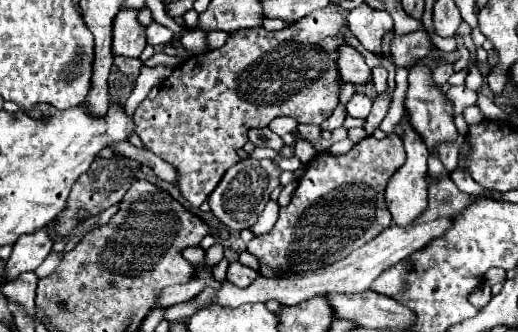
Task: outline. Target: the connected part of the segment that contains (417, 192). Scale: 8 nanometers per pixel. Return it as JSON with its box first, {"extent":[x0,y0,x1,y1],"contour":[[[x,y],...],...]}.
{"extent":[386,114,430,226],"contour":[[[404,114],[402,120],[400,120],[400,126],[404,130],[404,136],[402,136],[402,142],[404,142],[404,148],[406,148],[406,162],[396,170],[396,174],[390,178],[388,186],[386,186],[386,206],[392,214],[392,220],[394,224],[398,226],[408,226],[410,222],[414,222],[414,218],[418,218],[418,214],[422,214],[426,210],[426,194],[428,194],[428,182],[426,182],[426,160],[430,156],[426,144],[422,142],[422,138],[418,136],[418,132],[412,130],[410,126],[410,118]]]}

